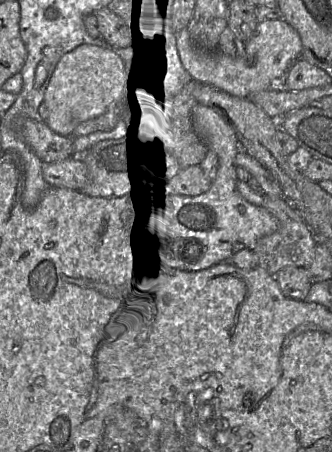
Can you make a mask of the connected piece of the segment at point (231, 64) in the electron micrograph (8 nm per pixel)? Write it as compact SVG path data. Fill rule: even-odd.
M282 18L261 22L257 25L250 38L244 42L245 55L243 58L233 58L218 50L207 51L198 47L187 32L187 24L175 26L177 46L186 67L186 73L192 80L211 85L230 95L248 98L251 94L279 86L289 68L299 59L302 42L297 31Z

